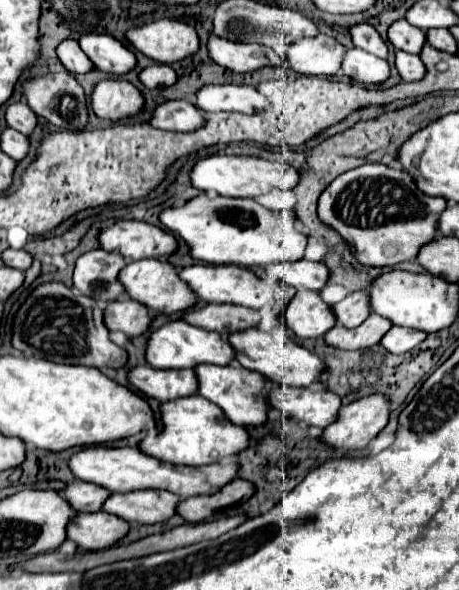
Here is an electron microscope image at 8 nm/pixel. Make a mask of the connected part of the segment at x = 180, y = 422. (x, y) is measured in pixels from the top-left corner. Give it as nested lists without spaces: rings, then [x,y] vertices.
[[[201,395],[183,397],[177,401],[167,401],[161,405],[161,421],[163,427],[155,429],[149,437],[145,437],[139,447],[157,459],[163,459],[173,465],[209,465],[221,457],[237,455],[249,447],[249,433],[245,427],[233,425],[217,405],[207,401]]]

